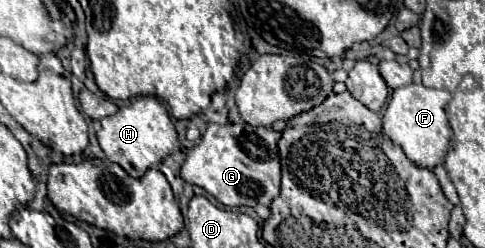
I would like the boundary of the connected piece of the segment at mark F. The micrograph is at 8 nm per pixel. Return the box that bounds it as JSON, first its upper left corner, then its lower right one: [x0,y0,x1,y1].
[383,85,453,169]

